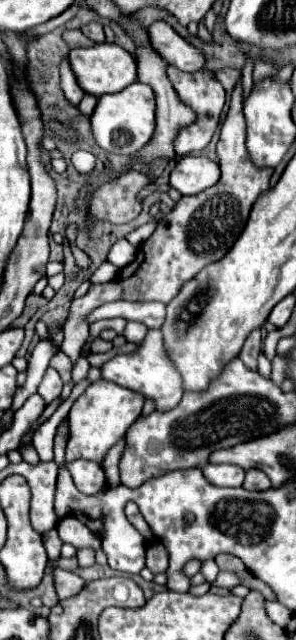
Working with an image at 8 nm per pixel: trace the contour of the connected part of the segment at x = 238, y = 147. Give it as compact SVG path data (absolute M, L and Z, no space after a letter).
M241 83L235 85L233 97L231 97L231 107L221 127L221 137L217 143L217 155L219 155L219 165L221 165L221 179L217 181L217 185L205 189L199 195L183 197L175 205L173 211L169 211L167 215L159 219L153 235L145 243L139 245L137 257L131 265L123 267L113 281L95 283L89 287L89 291L83 297L73 299L71 315L63 325L65 341L61 345L61 351L70 355L73 364L80 357L79 349L89 339L89 325L85 321L85 315L89 315L99 305L107 301L115 301L115 299L169 303L179 293L179 287L185 281L193 279L205 265L219 261L231 249L233 241L239 237L239 233L243 231L247 223L247 217L255 199L269 189L269 179L271 179L273 169L257 169L245 145Z

